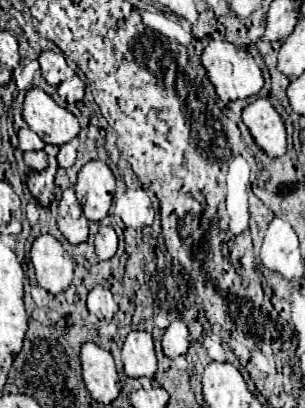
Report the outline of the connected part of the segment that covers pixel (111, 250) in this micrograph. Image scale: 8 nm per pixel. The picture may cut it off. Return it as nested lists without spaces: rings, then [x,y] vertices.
[[[101,225],[95,235],[95,253],[99,259],[111,259],[117,251],[117,233],[111,225]]]

